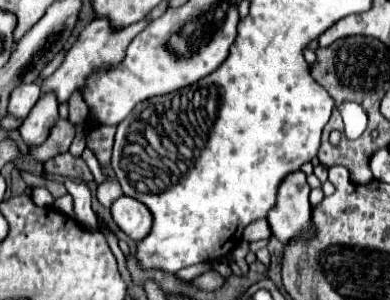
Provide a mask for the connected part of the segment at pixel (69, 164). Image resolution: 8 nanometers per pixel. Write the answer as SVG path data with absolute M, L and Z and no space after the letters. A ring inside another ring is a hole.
M63 153L57 155L55 159L49 159L45 165L47 173L55 173L55 175L63 175L69 179L77 179L83 183L91 183L93 175L89 171L89 167L85 165L85 161L81 157L73 157L71 153Z

